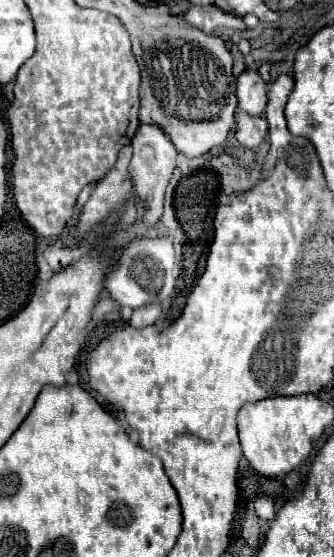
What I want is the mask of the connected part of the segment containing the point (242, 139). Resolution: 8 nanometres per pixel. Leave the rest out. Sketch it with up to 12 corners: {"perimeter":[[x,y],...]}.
{"perimeter":[[237,112],[239,144],[257,148],[267,136],[267,122]]}

